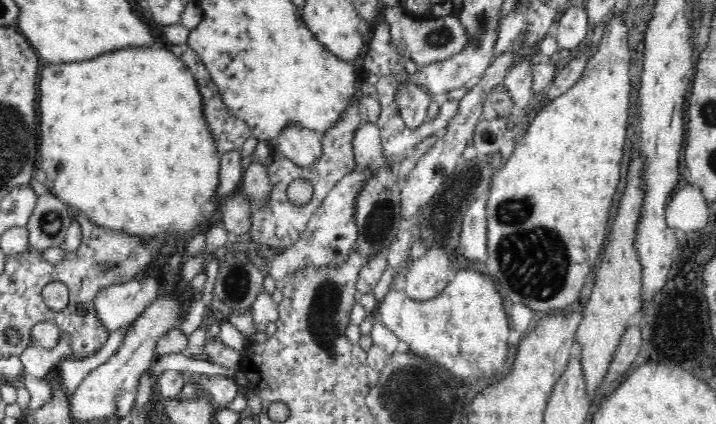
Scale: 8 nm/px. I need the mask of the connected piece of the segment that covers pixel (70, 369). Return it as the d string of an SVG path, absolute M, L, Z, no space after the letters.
M123 330L109 333L106 342L94 354L82 358L64 356L57 362L57 366L60 366L63 388L68 398L71 398L91 370L104 364L114 354L121 341Z

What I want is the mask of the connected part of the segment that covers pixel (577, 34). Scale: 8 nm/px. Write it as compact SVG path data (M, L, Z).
M570 6L558 19L556 39L558 47L570 51L576 50L588 32L588 19L584 9L580 6Z

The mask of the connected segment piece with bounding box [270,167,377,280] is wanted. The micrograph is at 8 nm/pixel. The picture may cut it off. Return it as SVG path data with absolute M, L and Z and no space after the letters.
M364 167L360 172L347 175L334 186L324 202L312 213L300 242L296 246L288 248L282 256L274 258L270 266L270 274L274 280L280 280L290 271L301 269L306 265L314 265L314 267L337 265L350 254L358 236L358 227L356 226L358 196L366 188L368 181L373 180L376 176L377 170L373 170L372 167Z

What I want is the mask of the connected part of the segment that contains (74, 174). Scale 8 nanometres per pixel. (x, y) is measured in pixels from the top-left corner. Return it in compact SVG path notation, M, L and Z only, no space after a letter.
M128 46L118 48L114 52L100 54L90 60L80 62L62 62L62 64L42 63L38 76L38 125L39 146L37 164L46 172L45 185L51 193L61 198L70 206L71 210L86 213L94 224L106 225L110 229L122 229L134 235L166 235L171 245L171 239L184 240L181 248L191 236L202 230L204 226L212 222L220 215L218 208L221 202L213 200L212 193L218 186L218 159L220 154L215 151L213 140L211 140L209 128L207 128L204 115L202 115L202 98L192 72L182 63L170 50L151 46Z

